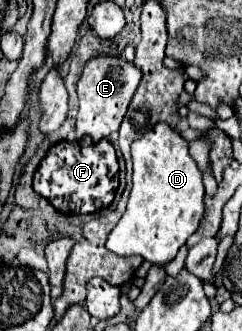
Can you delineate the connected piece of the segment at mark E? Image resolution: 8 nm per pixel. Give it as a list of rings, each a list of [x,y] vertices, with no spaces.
[[[95,57],[85,65],[85,71],[77,83],[79,93],[79,115],[77,115],[77,139],[89,135],[95,143],[115,133],[125,117],[125,109],[129,107],[129,99],[133,97],[133,89],[137,89],[141,81],[141,71],[127,63],[125,59],[107,59]]]

